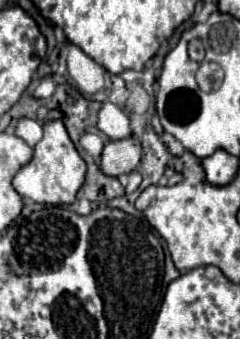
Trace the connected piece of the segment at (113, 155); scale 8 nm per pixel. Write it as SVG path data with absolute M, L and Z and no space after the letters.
M128 136L122 140L108 142L100 156L100 170L106 176L122 176L136 170L142 160L142 146L136 138Z

